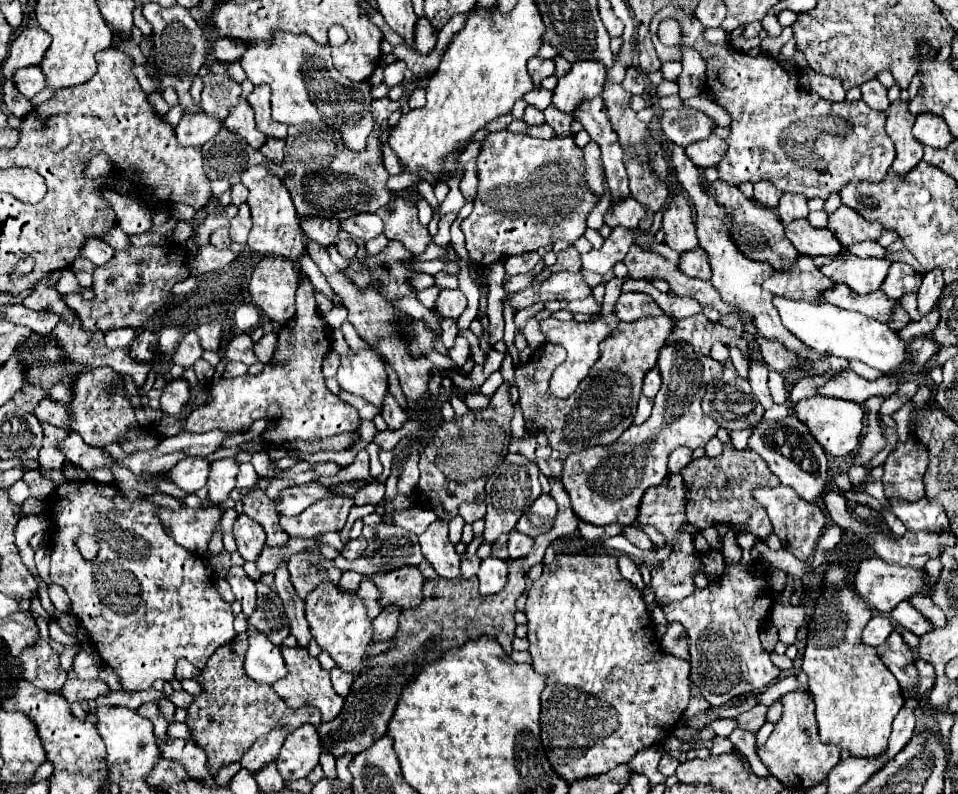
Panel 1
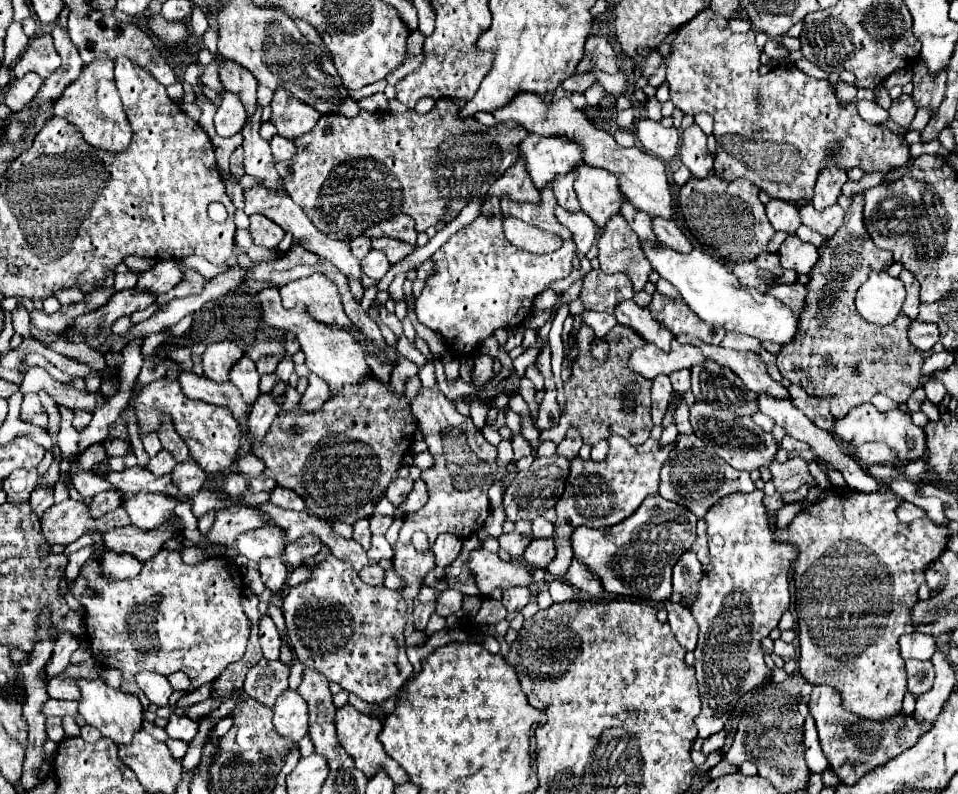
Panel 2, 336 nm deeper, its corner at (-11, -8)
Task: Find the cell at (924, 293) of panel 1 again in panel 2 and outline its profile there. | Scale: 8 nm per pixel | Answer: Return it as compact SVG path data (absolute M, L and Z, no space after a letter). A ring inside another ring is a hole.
M913 320L909 326L909 342L919 352L929 352L933 344L939 340L939 328L935 324L923 324Z

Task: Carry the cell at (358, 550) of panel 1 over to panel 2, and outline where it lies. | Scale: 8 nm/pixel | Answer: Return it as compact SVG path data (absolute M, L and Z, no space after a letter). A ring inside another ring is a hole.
M373 536L371 540L371 548L367 550L367 556L371 560L391 560L393 558L393 548L389 546L389 542L385 540L385 536Z

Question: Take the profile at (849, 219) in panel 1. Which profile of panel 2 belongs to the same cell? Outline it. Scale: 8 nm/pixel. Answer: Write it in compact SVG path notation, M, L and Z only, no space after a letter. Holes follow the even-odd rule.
M811 202L799 206L799 214L801 214L801 222L813 230L817 230L821 236L825 238L831 238L831 234L837 232L837 228L843 224L843 216L845 216L845 210L835 204L835 206L829 206L827 210L813 210Z

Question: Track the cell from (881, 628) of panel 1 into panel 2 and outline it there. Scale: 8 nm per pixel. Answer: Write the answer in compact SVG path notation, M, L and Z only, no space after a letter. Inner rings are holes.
M911 632L911 634L903 634L899 638L899 646L901 646L901 658L915 658L915 660L929 660L933 656L933 652L937 650L937 642L935 638L931 638L929 634L919 634L919 632Z

